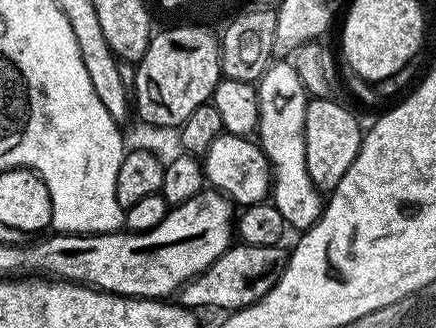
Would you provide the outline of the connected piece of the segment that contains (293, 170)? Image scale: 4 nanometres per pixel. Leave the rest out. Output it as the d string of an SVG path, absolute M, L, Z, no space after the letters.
M281 59L272 62L257 83L258 127L257 143L271 164L271 201L281 213L288 228L307 232L323 214L325 204L322 192L309 177L305 164L304 123L309 95L301 83L292 62Z

